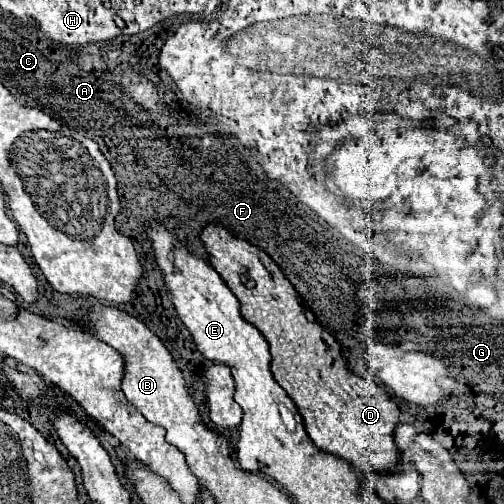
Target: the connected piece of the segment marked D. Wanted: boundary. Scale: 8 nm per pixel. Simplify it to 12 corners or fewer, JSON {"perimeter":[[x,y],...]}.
{"perimeter":[[220,225],[210,265],[268,341],[314,445],[396,467],[398,405],[346,367],[272,257]]}

